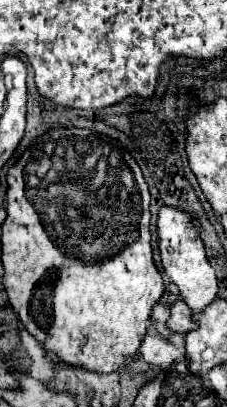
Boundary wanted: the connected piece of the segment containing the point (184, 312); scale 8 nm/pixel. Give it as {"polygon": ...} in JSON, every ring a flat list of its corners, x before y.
{"polygon":[[177,300,171,306,171,318,167,320,167,328,173,330,173,332,179,332,179,334,185,334,185,332,191,332,191,330,197,328,193,314,187,308,187,304,183,304,183,300]]}

